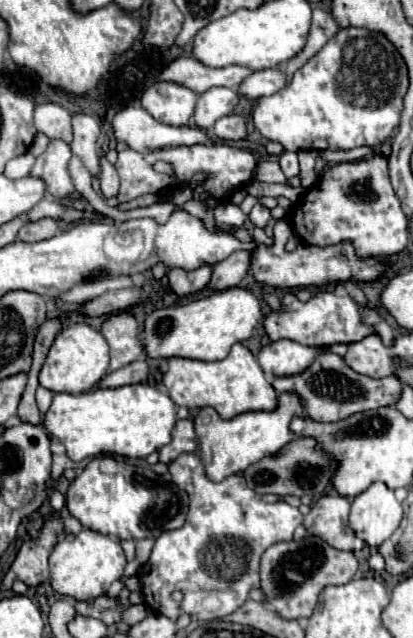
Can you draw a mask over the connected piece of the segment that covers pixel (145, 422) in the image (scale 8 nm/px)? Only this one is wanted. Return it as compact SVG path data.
M129 384L115 390L95 390L75 396L55 394L51 408L43 416L43 426L65 444L67 456L79 462L89 456L109 456L109 454L119 454L127 458L147 458L151 452L157 452L159 448L171 442L175 420L177 420L177 404L171 400L167 392L149 384Z

